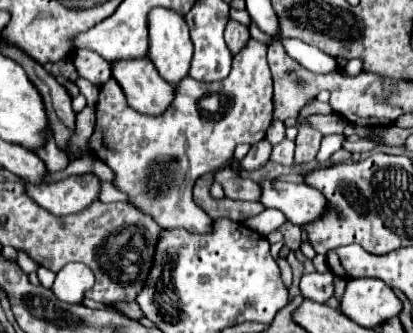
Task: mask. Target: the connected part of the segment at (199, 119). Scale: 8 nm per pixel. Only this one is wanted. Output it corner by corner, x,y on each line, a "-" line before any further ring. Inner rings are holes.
250,38
250,42
234,56
228,78
220,82
206,84
184,78
184,82
176,86
172,106
160,116
146,116
132,110
114,78
100,86
90,152
112,168
112,184
128,196
130,206
136,206
140,212
154,218
162,228
186,228
198,234
210,228
212,218
196,206
192,188
200,176
226,164
232,158
236,144
260,142
272,124
272,76
266,62
266,48
268,44
-
208,96
218,96
218,112
214,106
202,106
202,100
-
156,170
158,186
164,182
160,192
148,188

